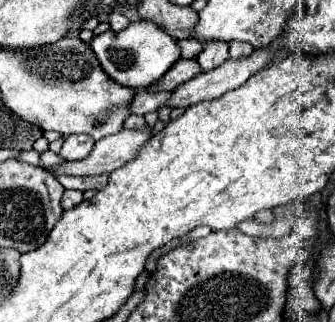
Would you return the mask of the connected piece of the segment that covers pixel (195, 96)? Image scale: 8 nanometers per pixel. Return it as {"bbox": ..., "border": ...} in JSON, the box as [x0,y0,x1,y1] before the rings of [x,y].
{"bbox":[166,49,272,109],"border":[[[256,49],[246,59],[238,59],[238,61],[228,59],[214,71],[200,73],[194,79],[190,79],[188,83],[182,83],[180,87],[176,87],[170,95],[170,99],[166,101],[166,107],[170,107],[170,109],[184,107],[186,109],[200,101],[216,99],[222,93],[244,85],[256,71],[260,71],[264,65],[268,65],[270,59],[272,59],[272,53],[266,49]]]}

